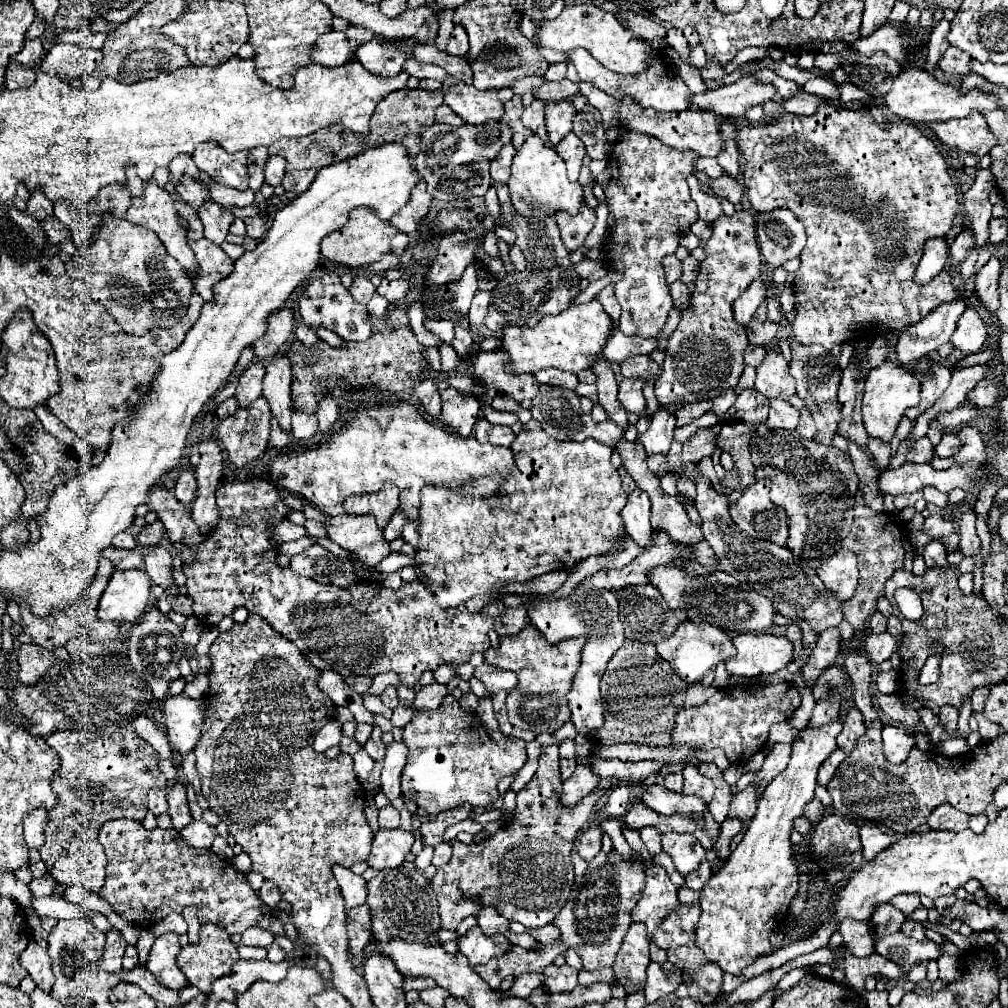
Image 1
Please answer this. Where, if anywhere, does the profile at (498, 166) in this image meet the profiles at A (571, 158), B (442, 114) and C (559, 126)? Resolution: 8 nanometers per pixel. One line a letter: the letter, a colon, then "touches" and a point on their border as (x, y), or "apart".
A: apart
B: apart
C: apart

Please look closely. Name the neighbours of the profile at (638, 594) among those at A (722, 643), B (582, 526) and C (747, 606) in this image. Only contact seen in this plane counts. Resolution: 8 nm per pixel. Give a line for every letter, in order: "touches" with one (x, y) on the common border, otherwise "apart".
A: touches (672, 633)
B: apart
C: touches (667, 602)

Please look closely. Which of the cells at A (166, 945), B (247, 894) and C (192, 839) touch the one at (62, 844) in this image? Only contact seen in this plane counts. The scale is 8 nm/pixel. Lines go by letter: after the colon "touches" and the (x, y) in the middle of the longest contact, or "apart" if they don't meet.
A: apart
B: touches (103, 849)
C: apart

